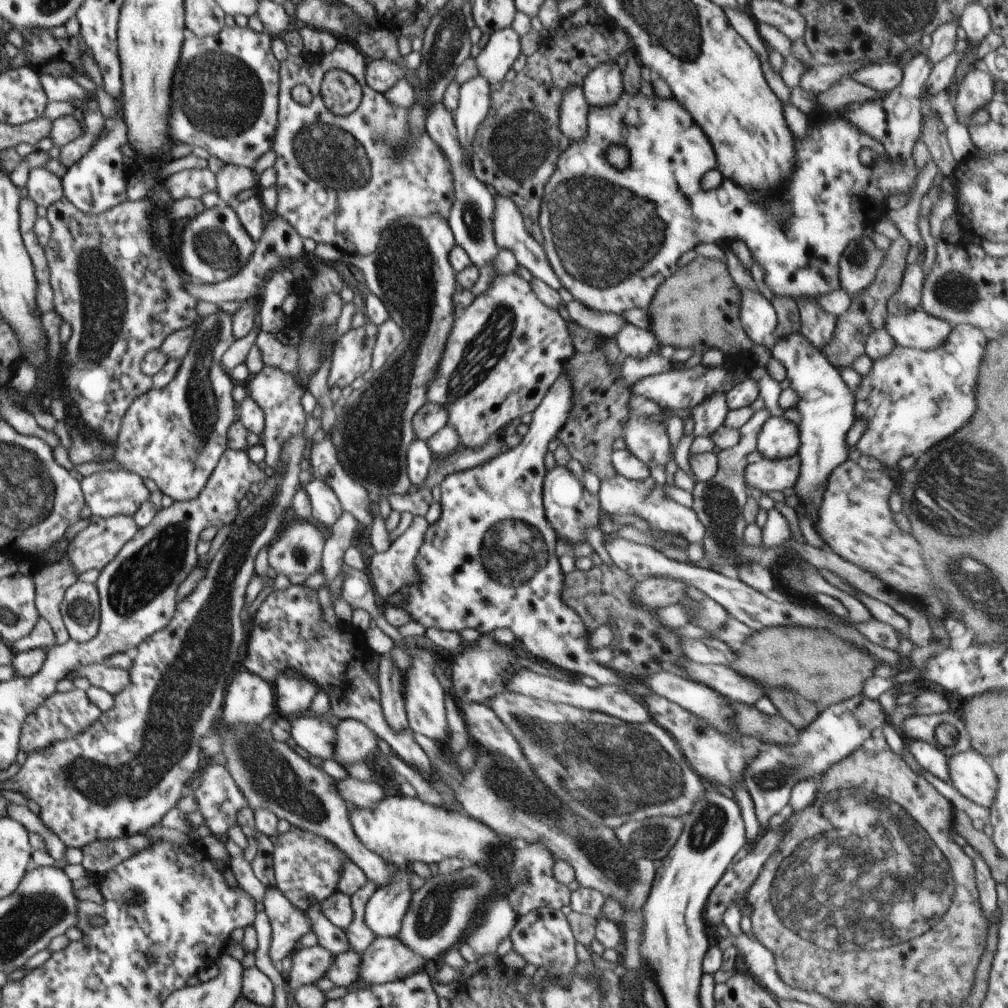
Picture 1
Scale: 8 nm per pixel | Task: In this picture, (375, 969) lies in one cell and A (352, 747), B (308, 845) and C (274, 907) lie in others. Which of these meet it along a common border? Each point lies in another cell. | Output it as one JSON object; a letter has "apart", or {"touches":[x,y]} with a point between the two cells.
{"A":"apart","B":"apart","C":"apart"}

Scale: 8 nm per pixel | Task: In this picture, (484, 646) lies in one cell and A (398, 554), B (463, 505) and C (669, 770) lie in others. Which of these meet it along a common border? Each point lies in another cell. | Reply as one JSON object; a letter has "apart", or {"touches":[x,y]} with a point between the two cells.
{"A":"apart","B":{"touches":[520,668]},"C":{"touches":[495,694]}}

